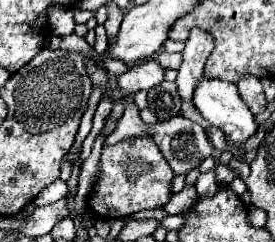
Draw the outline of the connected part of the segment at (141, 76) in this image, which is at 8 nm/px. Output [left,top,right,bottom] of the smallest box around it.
[117,59,165,95]

